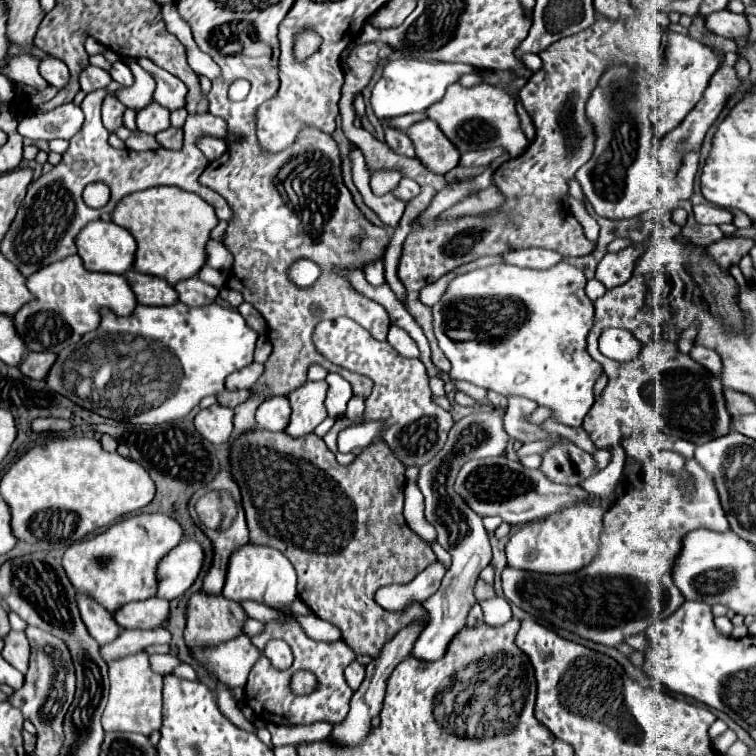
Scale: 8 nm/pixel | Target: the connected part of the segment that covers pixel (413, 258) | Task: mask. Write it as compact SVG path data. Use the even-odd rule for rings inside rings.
M597 16L597 22L591 28L559 40L539 54L543 60L541 70L519 90L521 102L535 124L537 138L519 158L501 164L493 174L493 184L507 198L499 216L485 220L477 216L463 216L453 222L435 220L429 228L419 228L417 222L413 222L397 272L407 288L407 310L423 328L431 344L431 362L439 370L449 372L451 364L431 332L431 306L419 302L423 286L429 286L429 282L439 280L457 266L469 264L487 254L507 254L521 248L547 248L563 256L587 256L595 250L597 244L587 240L583 226L563 210L563 200L567 194L567 180L573 178L579 166L583 166L593 154L595 134L585 118L585 100L607 66L623 62L631 64L631 46L625 42L623 32L621 24Z

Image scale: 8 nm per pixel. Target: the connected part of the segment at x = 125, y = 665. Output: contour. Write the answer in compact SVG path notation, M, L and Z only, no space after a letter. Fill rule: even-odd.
M147 652L131 654L109 664L111 694L109 704L103 712L105 732L137 732L151 736L153 730L161 728L161 706L163 706L163 676L149 668Z

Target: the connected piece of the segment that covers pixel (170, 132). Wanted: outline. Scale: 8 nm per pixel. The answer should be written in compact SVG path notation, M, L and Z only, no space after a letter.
M167 128L163 132L157 134L157 140L161 142L163 148L169 148L169 150L179 150L183 146L183 128Z

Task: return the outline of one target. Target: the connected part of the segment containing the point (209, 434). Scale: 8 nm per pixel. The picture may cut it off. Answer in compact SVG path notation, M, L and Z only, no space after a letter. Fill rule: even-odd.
M213 404L195 416L195 428L211 444L225 444L233 432L233 410Z

